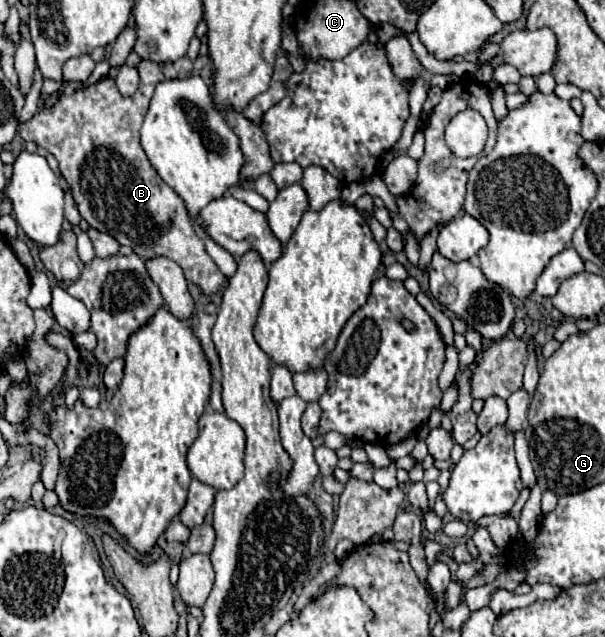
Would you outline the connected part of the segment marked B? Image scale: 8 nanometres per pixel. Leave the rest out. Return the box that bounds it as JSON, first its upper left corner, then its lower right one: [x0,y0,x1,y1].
[20,60,226,294]

